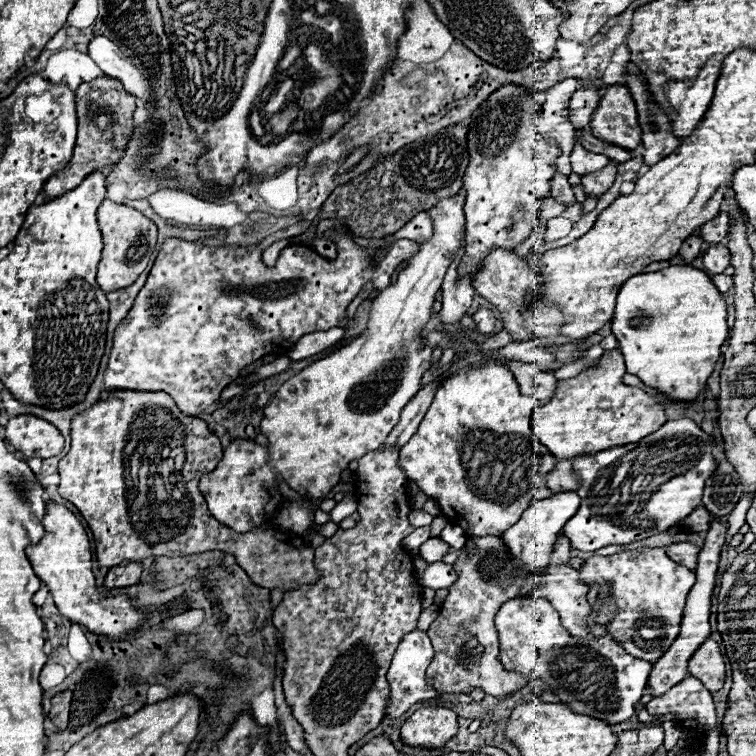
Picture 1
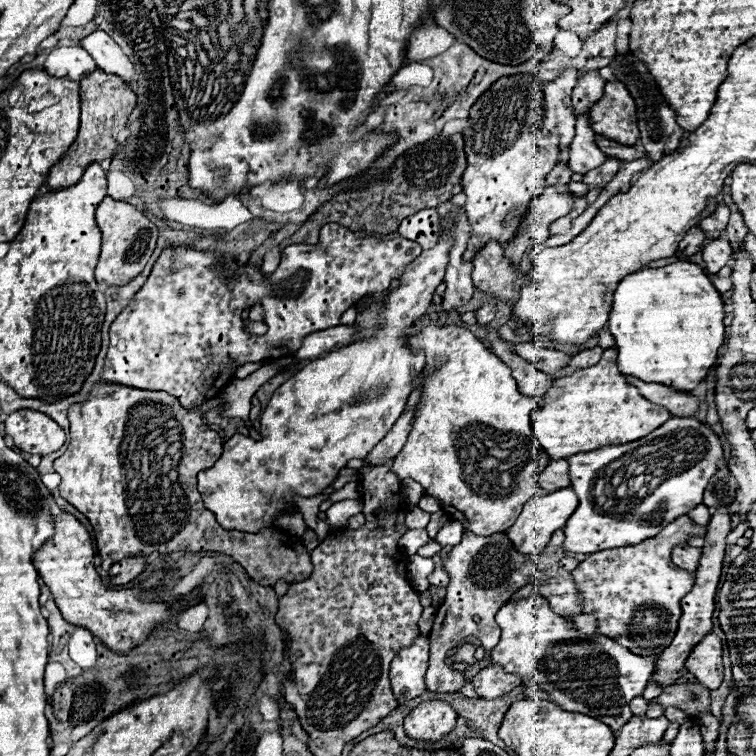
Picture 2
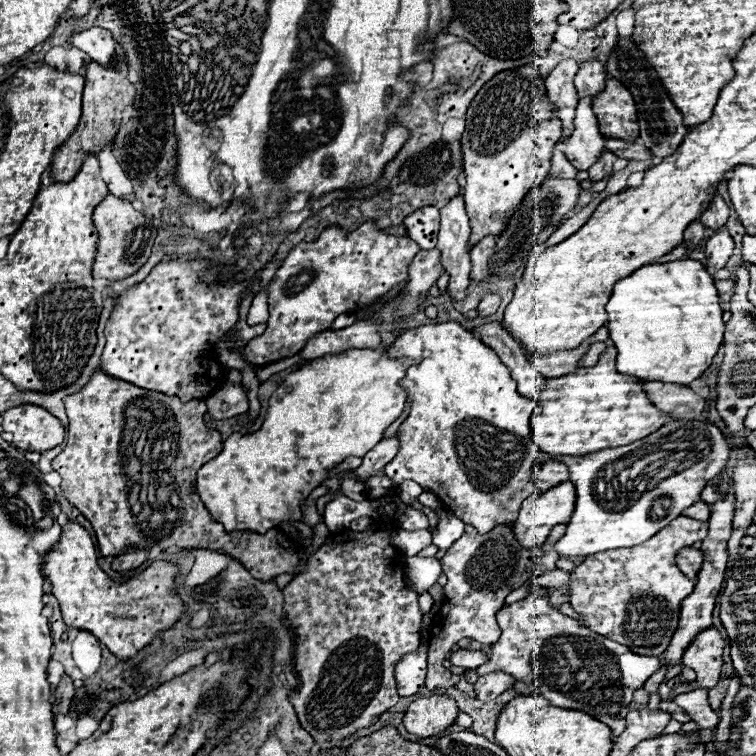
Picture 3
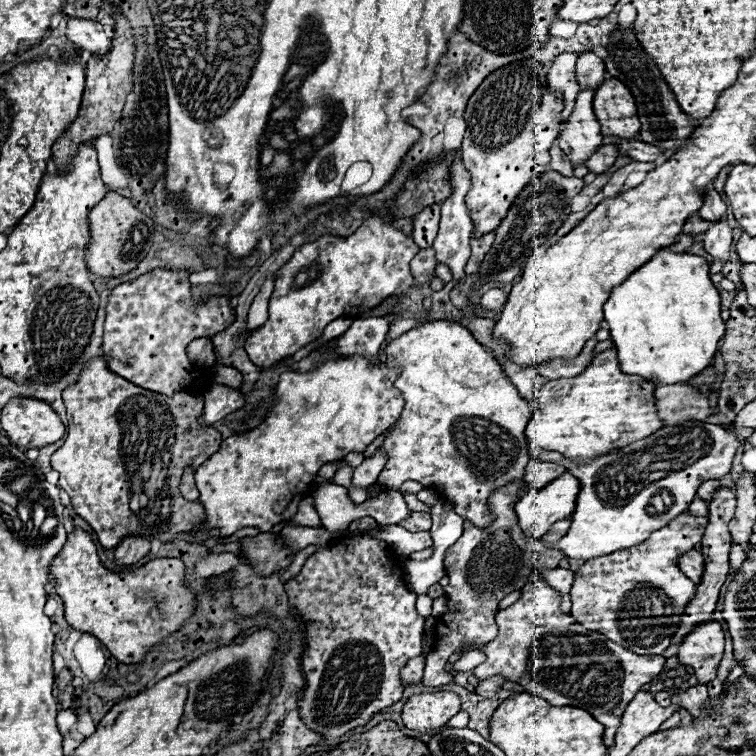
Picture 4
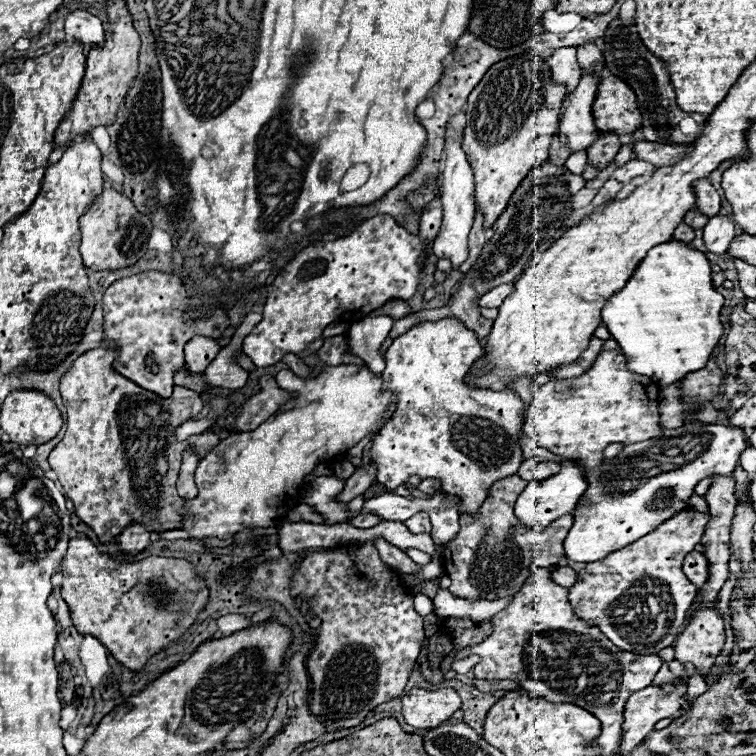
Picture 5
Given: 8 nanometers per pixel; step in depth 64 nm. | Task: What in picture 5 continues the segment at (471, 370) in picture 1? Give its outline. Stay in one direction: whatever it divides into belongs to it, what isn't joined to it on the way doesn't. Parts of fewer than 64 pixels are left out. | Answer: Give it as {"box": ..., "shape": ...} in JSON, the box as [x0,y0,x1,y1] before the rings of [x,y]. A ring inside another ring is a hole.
{"box":[370,318,524,514],"shape":[[[456,318],[420,322],[394,338],[392,346],[384,354],[386,370],[382,372],[382,388],[398,396],[398,406],[392,418],[374,436],[370,448],[370,462],[374,462],[378,468],[376,480],[388,490],[404,484],[412,474],[418,474],[420,478],[438,478],[444,484],[446,494],[460,498],[460,512],[472,514],[478,512],[478,508],[486,500],[486,490],[494,482],[518,472],[524,460],[518,444],[518,432],[524,424],[524,402],[510,388],[494,392],[464,384],[468,370],[482,354],[484,348],[476,332],[470,332],[470,328],[466,328]]]}

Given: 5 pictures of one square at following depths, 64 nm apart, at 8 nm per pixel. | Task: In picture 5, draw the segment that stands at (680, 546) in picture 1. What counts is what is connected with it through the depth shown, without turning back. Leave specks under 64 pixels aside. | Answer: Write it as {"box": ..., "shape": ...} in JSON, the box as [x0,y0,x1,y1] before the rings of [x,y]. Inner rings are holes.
{"box":[684,552,708,588],"shape":[[[690,552],[684,558],[684,574],[692,584],[702,588],[708,582],[708,558],[700,552]]]}

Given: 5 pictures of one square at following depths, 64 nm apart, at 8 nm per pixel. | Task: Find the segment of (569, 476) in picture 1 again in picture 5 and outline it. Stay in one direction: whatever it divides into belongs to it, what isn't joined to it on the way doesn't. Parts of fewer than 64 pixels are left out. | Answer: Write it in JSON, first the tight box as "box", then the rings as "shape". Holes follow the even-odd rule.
{"box":[518,458,560,482],"shape":[[[530,458],[530,460],[522,462],[522,466],[518,470],[518,476],[524,478],[526,482],[538,482],[538,480],[554,476],[558,472],[560,472],[558,462],[534,462],[534,458]]]}

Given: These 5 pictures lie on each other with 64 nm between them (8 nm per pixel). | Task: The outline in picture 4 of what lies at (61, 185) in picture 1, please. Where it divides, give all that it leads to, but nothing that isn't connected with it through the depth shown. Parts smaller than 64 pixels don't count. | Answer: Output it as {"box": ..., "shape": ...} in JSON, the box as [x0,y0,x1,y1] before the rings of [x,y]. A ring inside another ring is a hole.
{"box":[52,12,134,170],"shape":[[[114,12],[114,38],[110,44],[108,54],[104,56],[96,56],[92,54],[88,58],[86,64],[86,88],[82,94],[82,104],[78,110],[76,120],[68,126],[68,130],[56,140],[56,144],[52,146],[52,154],[56,158],[56,168],[58,170],[66,170],[68,168],[68,160],[72,154],[76,154],[76,144],[86,144],[90,140],[94,140],[100,134],[108,134],[112,132],[112,128],[116,126],[116,122],[120,120],[124,102],[126,102],[126,94],[132,92],[132,68],[134,68],[134,32],[128,24],[128,20],[124,18],[122,12]]]}

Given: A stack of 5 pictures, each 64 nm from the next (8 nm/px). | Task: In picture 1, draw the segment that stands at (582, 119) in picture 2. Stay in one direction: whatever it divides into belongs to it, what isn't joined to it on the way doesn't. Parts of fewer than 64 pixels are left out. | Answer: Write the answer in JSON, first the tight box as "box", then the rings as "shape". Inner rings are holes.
{"box":[570,140,610,176],"shape":[[[576,140],[574,144],[574,150],[572,150],[572,156],[570,156],[570,164],[572,164],[572,172],[584,176],[586,172],[596,172],[600,168],[604,168],[610,160],[602,154],[594,154],[590,150],[586,150],[580,140]]]}

